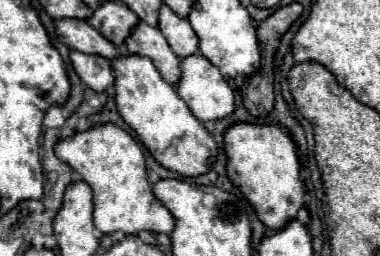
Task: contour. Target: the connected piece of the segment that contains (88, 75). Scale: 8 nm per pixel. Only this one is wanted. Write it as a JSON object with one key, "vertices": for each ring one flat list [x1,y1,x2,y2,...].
{"vertices":[[72,50,70,58,72,58,72,64,76,68,76,74,80,76,80,80,88,88,92,88,96,92,104,92,108,86,114,84,110,60,100,58,100,56,92,56,92,54,82,54,76,50]]}

